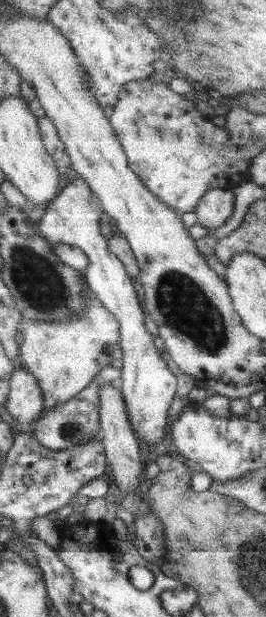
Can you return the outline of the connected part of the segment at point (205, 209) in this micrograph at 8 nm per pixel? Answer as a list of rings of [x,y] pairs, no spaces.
[[[217,188],[209,190],[197,209],[200,223],[209,230],[225,225],[237,209],[237,199],[231,190]]]

